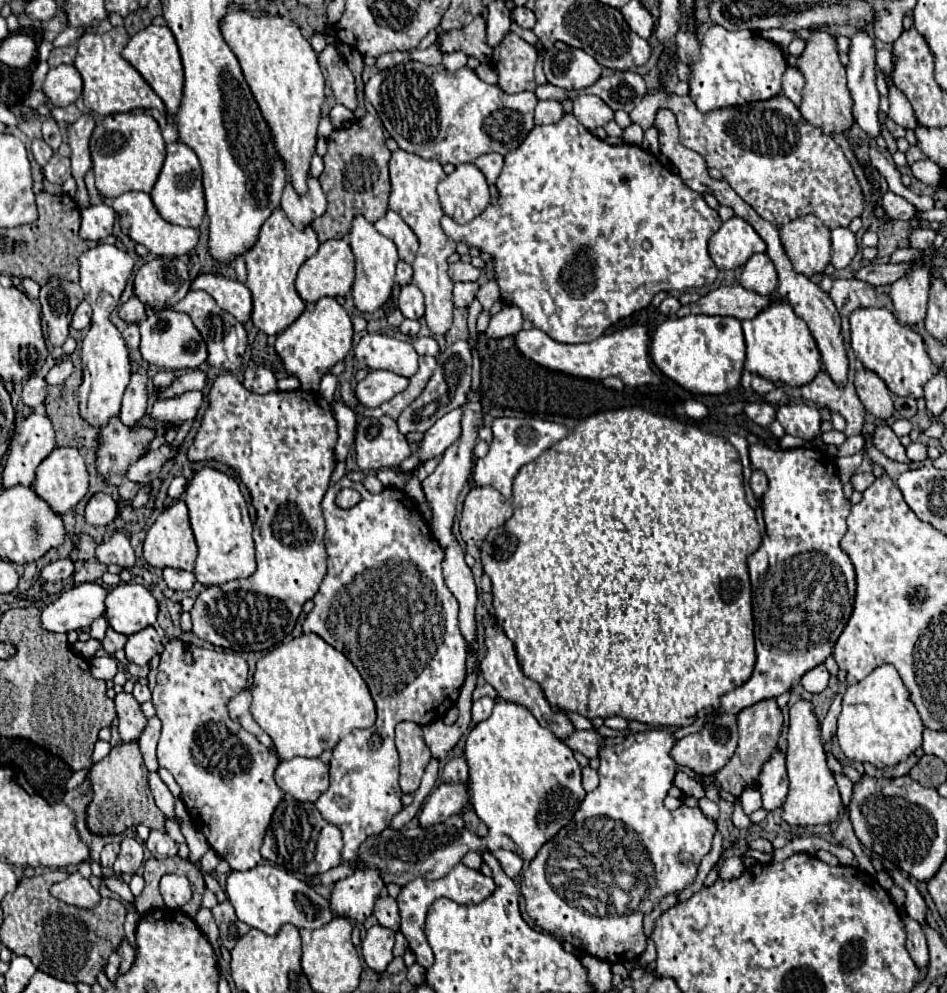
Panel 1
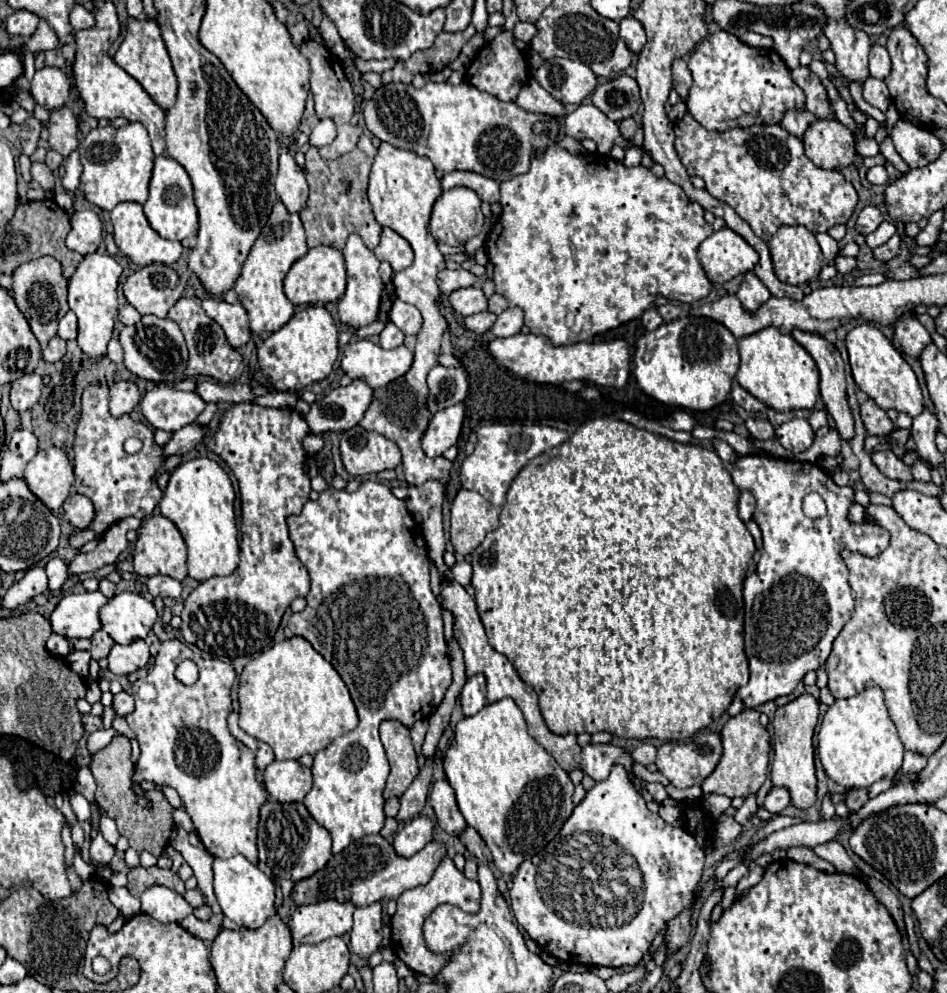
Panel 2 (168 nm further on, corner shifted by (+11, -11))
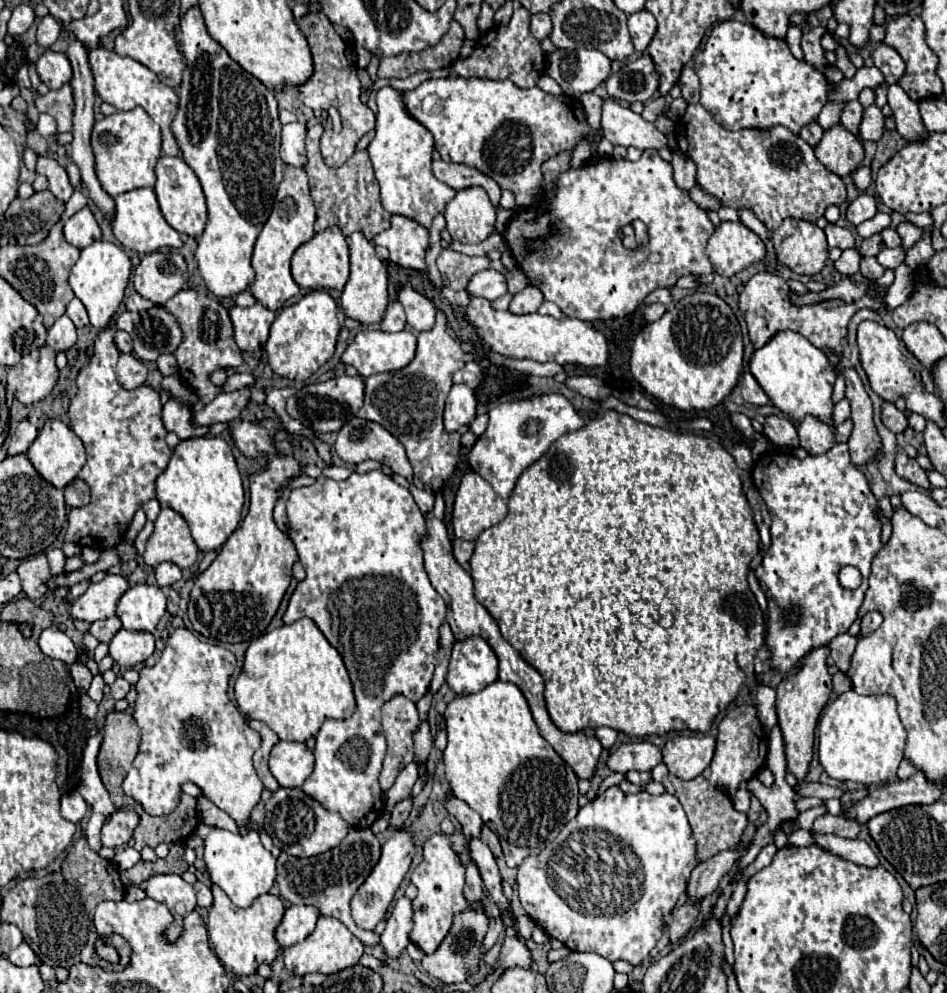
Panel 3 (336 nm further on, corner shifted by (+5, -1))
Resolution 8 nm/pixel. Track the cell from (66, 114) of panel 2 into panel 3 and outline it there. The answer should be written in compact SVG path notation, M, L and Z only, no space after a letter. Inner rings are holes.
M68 83L58 91L50 91L48 95L34 95L34 105L40 113L48 113L56 119L58 133L72 131L74 99L72 99L72 89Z

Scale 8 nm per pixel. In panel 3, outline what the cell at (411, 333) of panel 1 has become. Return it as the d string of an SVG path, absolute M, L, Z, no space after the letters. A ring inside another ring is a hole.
M398 301L390 303L384 313L384 319L382 319L382 331L396 333L396 331L404 331L404 327L406 327L406 313L404 313L402 305Z

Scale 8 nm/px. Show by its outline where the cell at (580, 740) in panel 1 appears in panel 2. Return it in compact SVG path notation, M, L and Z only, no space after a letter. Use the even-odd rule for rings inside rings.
M592 743L582 749L582 771L588 773L594 781L604 781L616 763L628 771L630 779L634 777L634 759L628 749Z

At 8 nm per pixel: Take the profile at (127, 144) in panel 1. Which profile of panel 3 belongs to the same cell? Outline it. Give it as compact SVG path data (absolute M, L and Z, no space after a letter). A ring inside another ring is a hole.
M142 107L132 111L120 111L96 121L92 129L92 151L96 157L96 177L102 189L112 199L132 189L154 187L154 165L162 155L160 129Z

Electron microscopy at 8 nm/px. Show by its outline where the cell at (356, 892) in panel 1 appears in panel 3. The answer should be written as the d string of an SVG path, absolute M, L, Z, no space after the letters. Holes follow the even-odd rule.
M314 905L288 907L282 923L276 929L276 937L278 937L280 947L286 949L298 941L304 941L316 929L318 917L320 917L320 911Z

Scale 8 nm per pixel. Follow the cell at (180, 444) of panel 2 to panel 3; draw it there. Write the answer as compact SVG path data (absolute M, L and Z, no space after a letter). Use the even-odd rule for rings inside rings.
M240 389L232 393L218 393L214 401L210 401L208 405L192 413L192 425L210 427L214 423L228 423L240 415L248 399L250 399L248 389Z

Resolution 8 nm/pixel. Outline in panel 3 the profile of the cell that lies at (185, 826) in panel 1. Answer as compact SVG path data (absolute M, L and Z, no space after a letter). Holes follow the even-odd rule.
M212 883L210 889L214 895L214 903L210 907L206 927L208 927L208 935L214 945L214 951L220 957L226 971L238 977L250 977L256 973L258 965L262 963L272 965L282 951L276 939L276 927L284 917L284 903L278 897L266 893L258 897L258 901L250 905L250 909L238 909L216 883Z

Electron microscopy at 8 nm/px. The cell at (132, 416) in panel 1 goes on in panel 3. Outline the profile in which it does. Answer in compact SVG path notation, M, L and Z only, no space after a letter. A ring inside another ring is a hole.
M120 355L116 375L118 375L120 385L126 391L132 391L132 389L138 389L138 387L142 387L146 383L148 371L146 371L144 363L138 361L134 355Z

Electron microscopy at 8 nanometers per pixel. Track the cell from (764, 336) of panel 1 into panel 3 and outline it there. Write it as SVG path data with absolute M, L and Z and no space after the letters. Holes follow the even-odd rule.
M778 331L764 347L756 349L750 357L750 373L762 385L770 401L794 423L798 423L806 413L830 423L832 415L832 387L836 381L836 371L830 365L826 353L814 347L806 337L794 331Z

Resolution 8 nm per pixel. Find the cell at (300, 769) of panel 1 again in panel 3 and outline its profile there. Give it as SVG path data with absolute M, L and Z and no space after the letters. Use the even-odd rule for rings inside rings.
M280 741L270 753L270 771L280 787L300 787L314 771L314 755L304 743Z

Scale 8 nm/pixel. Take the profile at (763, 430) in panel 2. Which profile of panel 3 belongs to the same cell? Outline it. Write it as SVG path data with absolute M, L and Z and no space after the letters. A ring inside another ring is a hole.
M768 415L764 419L764 435L780 445L780 447L798 447L798 435L796 435L796 427L790 419L786 417L778 417L778 415Z

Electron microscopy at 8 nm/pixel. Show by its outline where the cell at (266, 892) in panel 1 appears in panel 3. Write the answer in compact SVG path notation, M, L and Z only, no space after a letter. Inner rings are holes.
M198 823L194 831L206 845L204 849L204 861L210 871L212 883L220 885L222 891L230 897L230 901L236 907L250 907L260 895L270 893L274 881L276 881L276 859L272 857L270 851L264 849L260 843L260 837L256 831L248 831L246 835L230 833L206 823Z

